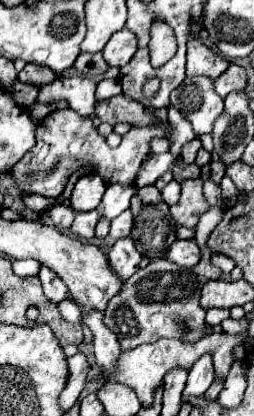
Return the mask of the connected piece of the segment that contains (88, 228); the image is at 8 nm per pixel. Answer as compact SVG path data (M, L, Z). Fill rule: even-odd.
M96 209L94 211L74 211L74 223L72 223L70 231L78 237L92 239L98 219L100 219L100 213Z

